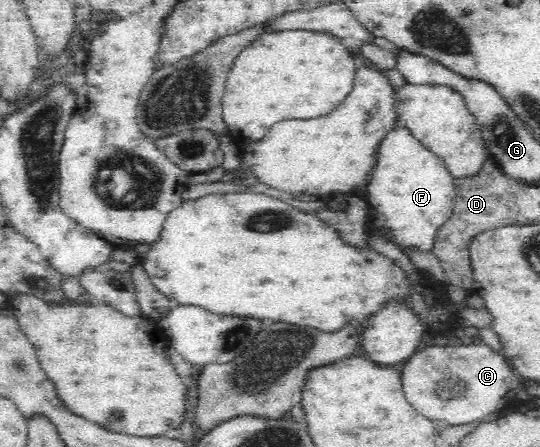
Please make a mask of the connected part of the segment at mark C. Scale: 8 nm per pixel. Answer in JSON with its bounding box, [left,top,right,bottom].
[403,344,522,424]

